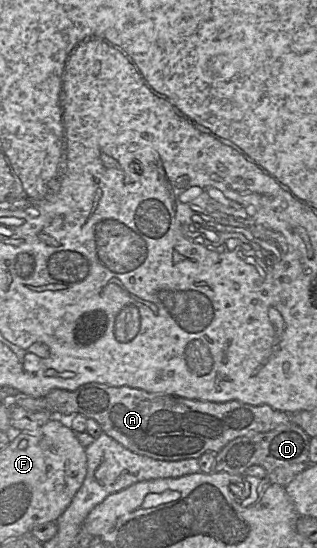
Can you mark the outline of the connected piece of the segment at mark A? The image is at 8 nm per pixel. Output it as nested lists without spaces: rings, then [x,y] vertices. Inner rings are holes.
[[[97,382],[84,384],[74,391],[56,388],[45,397],[53,407],[54,417],[69,419],[74,414],[82,414],[97,421],[104,433],[130,451],[163,461],[198,459],[206,452],[218,453],[238,437],[274,430],[291,423],[292,418],[269,405],[193,400]]]

